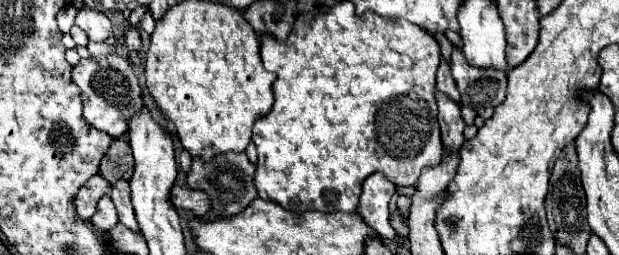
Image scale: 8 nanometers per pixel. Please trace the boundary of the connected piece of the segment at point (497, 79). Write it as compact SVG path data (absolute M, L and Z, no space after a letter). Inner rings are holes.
M456 46L452 50L450 58L452 78L456 80L456 86L462 96L464 106L474 106L478 110L488 106L498 106L506 96L506 74L494 68L474 68L464 60L462 50ZM472 92L478 94L472 98Z

